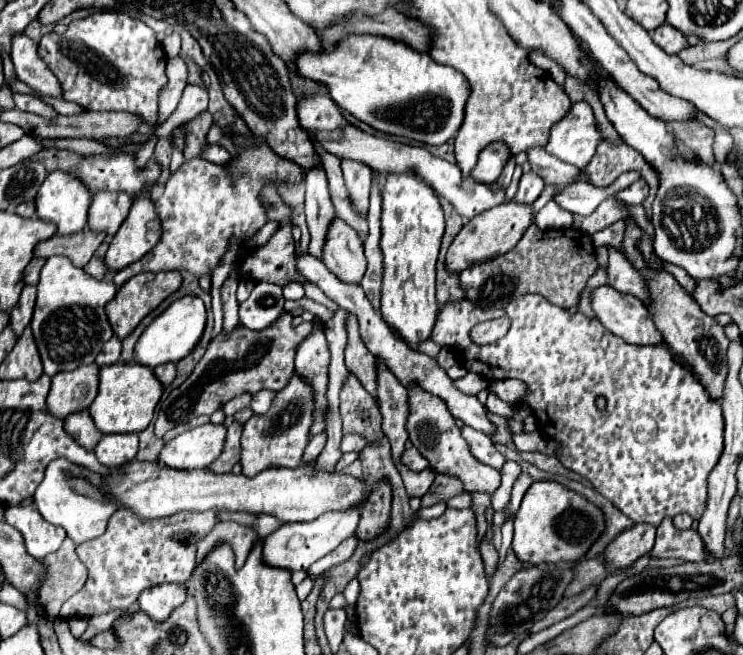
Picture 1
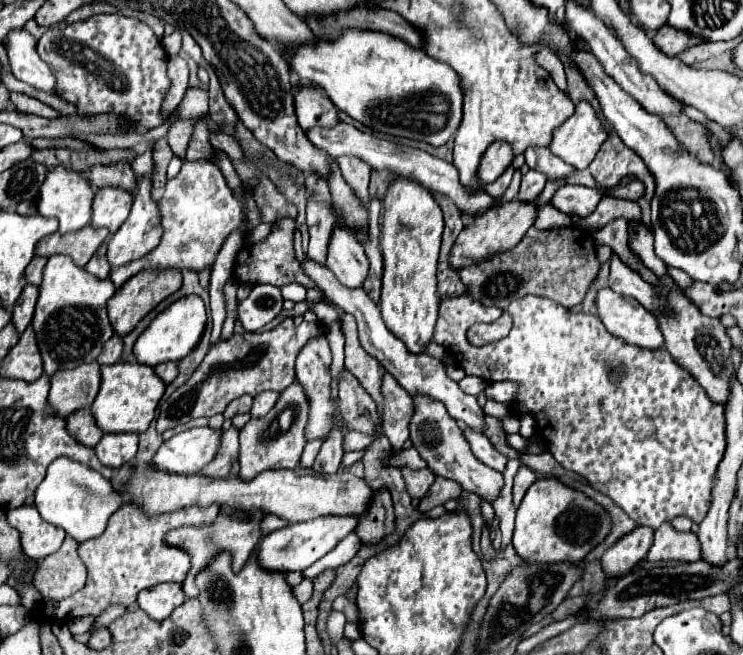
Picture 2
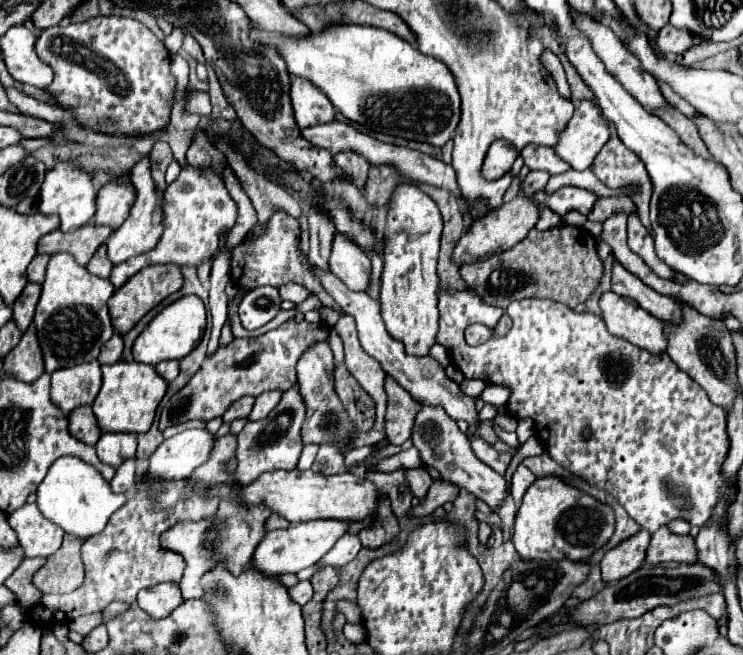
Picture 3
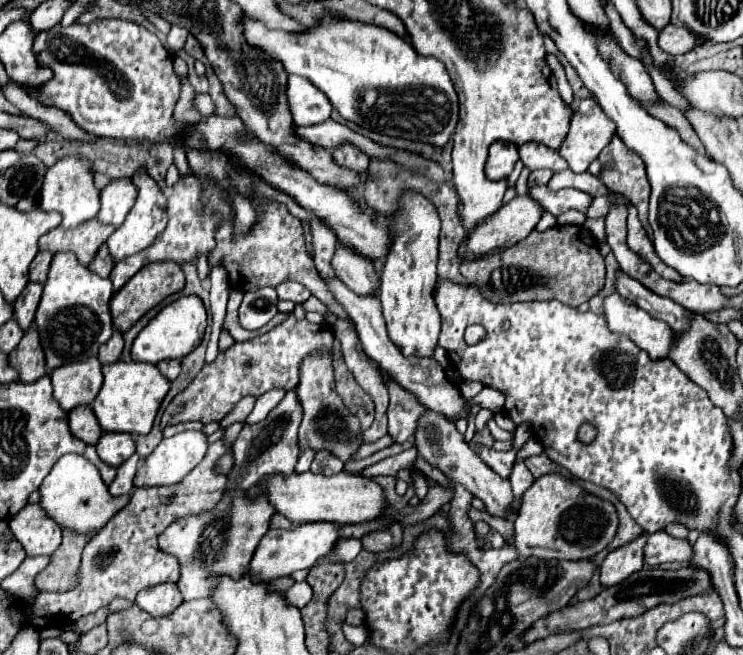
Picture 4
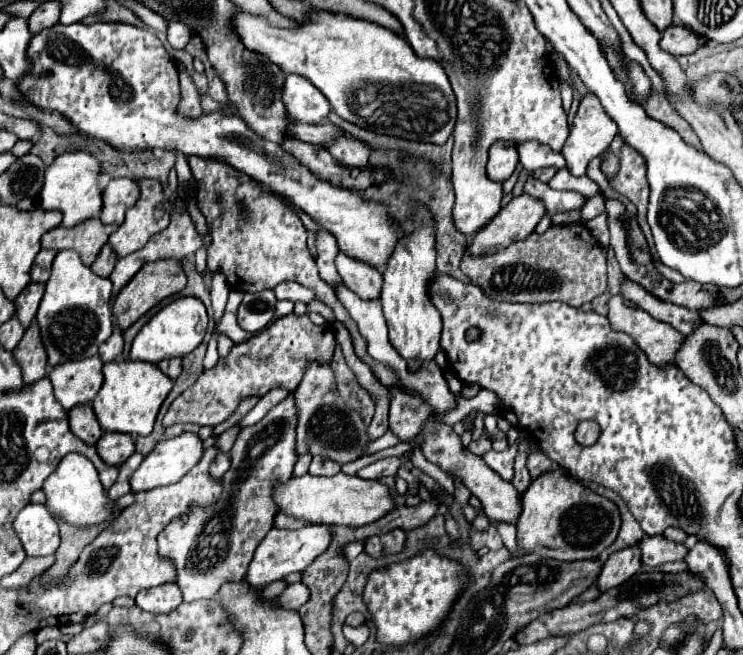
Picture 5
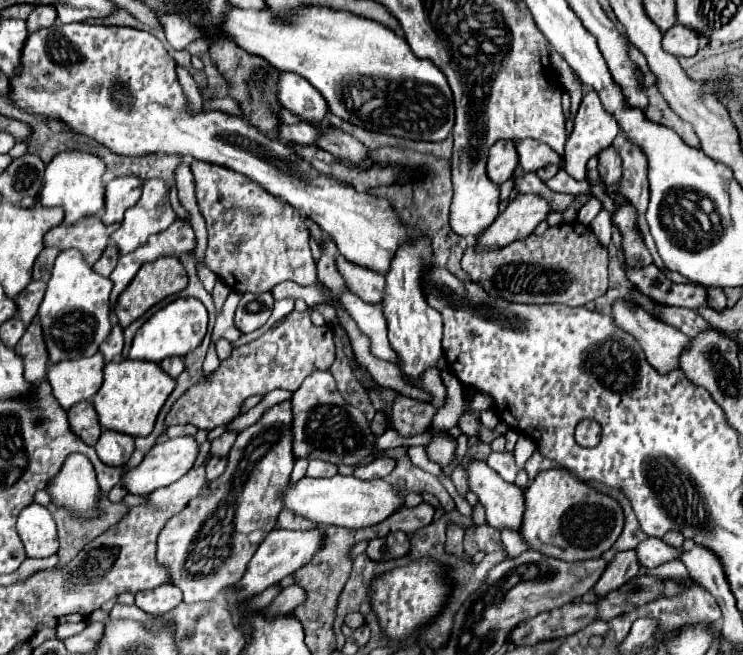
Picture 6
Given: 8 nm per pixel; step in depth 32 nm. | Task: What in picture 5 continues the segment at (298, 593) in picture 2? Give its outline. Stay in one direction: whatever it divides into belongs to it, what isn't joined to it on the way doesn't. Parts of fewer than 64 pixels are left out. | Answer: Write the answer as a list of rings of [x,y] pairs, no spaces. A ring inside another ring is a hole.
[[[296,582],[296,584],[290,584],[290,586],[278,596],[278,602],[280,602],[282,608],[288,608],[288,610],[296,608],[296,610],[298,610],[304,602],[308,602],[308,598],[310,598],[308,586],[304,586],[302,582]]]

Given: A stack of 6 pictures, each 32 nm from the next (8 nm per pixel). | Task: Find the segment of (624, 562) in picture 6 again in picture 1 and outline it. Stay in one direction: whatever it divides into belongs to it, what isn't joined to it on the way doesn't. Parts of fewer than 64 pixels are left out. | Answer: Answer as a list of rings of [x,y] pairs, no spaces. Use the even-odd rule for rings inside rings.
[[[634,524],[628,530],[622,530],[606,548],[604,562],[610,568],[626,568],[636,558],[652,550],[656,538],[656,528],[648,524]]]

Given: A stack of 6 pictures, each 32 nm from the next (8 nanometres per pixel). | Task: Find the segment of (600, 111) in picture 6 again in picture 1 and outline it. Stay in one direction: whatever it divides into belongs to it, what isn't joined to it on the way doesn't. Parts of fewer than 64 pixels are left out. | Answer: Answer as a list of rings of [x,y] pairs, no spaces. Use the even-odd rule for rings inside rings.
[[[586,102],[572,104],[572,110],[552,126],[546,150],[562,162],[584,168],[600,142],[600,132],[594,124],[592,108]]]

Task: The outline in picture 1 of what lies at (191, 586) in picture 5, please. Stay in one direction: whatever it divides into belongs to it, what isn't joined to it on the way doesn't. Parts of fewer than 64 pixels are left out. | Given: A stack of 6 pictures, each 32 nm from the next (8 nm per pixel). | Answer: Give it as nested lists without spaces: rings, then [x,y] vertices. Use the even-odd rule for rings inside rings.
[[[298,372],[292,374],[284,390],[276,392],[268,414],[254,414],[242,432],[242,474],[256,476],[258,472],[272,466],[296,468],[302,464],[304,448],[310,442],[310,426],[312,426],[312,410],[314,410],[314,394],[312,386],[300,378]],[[218,522],[212,528],[212,532],[204,540],[198,542],[196,562],[200,562],[216,542],[228,542],[236,554],[236,568],[242,568],[250,548],[254,546],[256,540],[258,540],[258,536],[250,526],[240,526],[236,522]]]

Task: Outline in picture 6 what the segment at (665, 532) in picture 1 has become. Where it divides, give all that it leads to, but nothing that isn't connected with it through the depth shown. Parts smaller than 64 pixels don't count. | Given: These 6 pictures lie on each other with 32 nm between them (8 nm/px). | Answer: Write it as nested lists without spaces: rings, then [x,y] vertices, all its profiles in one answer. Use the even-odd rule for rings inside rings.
[[[646,538],[644,542],[640,542],[636,552],[638,552],[638,562],[642,566],[656,568],[664,562],[680,558],[684,554],[684,548],[674,548],[674,546],[666,544],[662,538]]]

